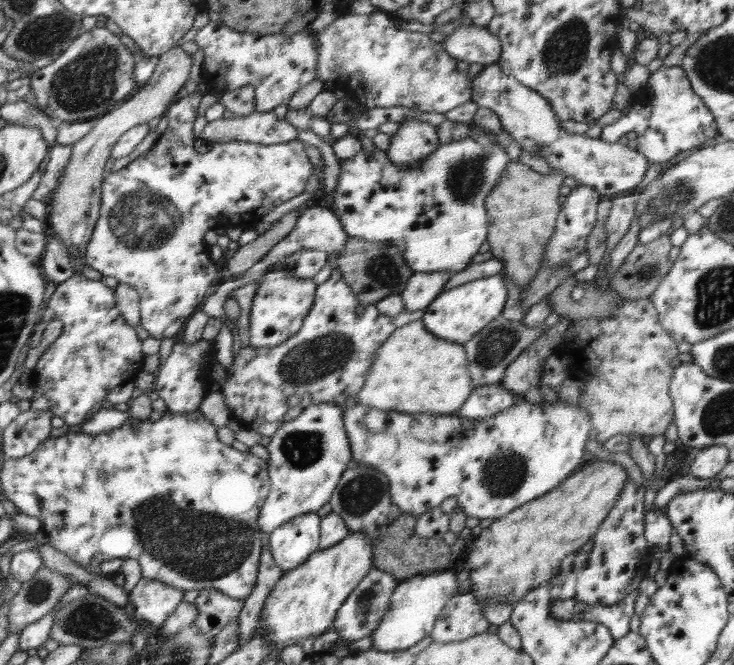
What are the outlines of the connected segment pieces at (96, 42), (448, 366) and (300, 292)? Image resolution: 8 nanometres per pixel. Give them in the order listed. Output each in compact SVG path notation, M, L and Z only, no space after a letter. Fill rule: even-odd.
M98 25L69 43L52 64L30 75L32 93L40 108L60 123L97 120L116 110L140 84L135 78L138 61L122 38Z
M421 319L400 327L380 347L356 402L384 412L444 415L460 410L472 393L474 382L468 372L466 349L462 344L442 340Z
M282 260L268 268L260 280L249 314L249 344L252 347L274 348L286 343L292 336L298 334L303 327L304 319L310 314L315 304L316 284L314 280L304 280L292 276Z

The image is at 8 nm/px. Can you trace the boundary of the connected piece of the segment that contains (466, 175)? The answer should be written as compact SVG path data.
M469 124L472 129L472 136L468 138L460 138L460 140L446 142L446 144L440 144L438 150L434 154L428 156L427 159L412 169L400 169L399 166L391 164L387 153L379 148L374 149L372 152L360 151L356 156L352 156L350 159L341 161L342 171L339 174L338 183L333 195L332 206L330 210L334 214L338 214L338 219L344 227L344 232L350 237L358 237L366 241L388 241L392 245L398 247L398 251L402 253L402 257L406 261L406 264L412 268L415 272L452 272L458 274L462 272L464 268L468 268L472 265L472 258L475 254L480 254L480 248L484 248L484 244L488 244L488 235L490 234L490 213L488 212L488 206L486 204L487 199L491 196L492 190L495 190L496 183L500 182L500 179L504 176L504 171L508 164L512 162L511 156L506 149L500 148L500 144L496 142L496 134L490 132L486 128L480 128L479 125Z

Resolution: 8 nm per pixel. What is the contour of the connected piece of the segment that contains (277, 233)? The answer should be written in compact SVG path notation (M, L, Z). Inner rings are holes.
M308 205L297 207L284 214L278 221L270 225L262 235L258 235L255 240L238 248L228 260L228 268L232 277L242 277L246 270L250 270L256 262L260 262L294 228L303 207L307 208Z

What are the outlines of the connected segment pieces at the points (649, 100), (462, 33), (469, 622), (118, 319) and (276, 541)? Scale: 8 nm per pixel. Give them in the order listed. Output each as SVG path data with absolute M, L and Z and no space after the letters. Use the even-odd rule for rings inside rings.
M680 66L661 67L651 73L648 82L643 88L632 93L631 109L628 114L622 115L616 122L602 128L600 139L615 143L627 132L634 130L637 133L637 150L644 154L651 163L666 163L677 157L677 154L700 146L710 138L717 138L718 128L710 109L702 102L702 99L692 90L690 79L686 77L684 69Z
M460 26L442 41L444 48L457 59L482 65L498 64L502 44L485 26Z
M472 593L453 596L439 615L439 622L427 642L449 644L461 642L486 632L491 624Z
M76 274L52 295L30 346L37 348L42 344L44 332L52 320L62 320L64 326L61 335L45 351L36 368L37 380L32 386L37 387L37 390L30 401L30 410L54 411L68 426L81 428L116 388L136 382L145 371L148 357L144 354L144 342L138 334L137 326L130 324L122 314L116 289L108 287L108 284L103 284L100 280L91 280L88 276Z
M318 512L296 516L268 534L269 550L275 563L285 573L307 562L320 548L322 519Z

